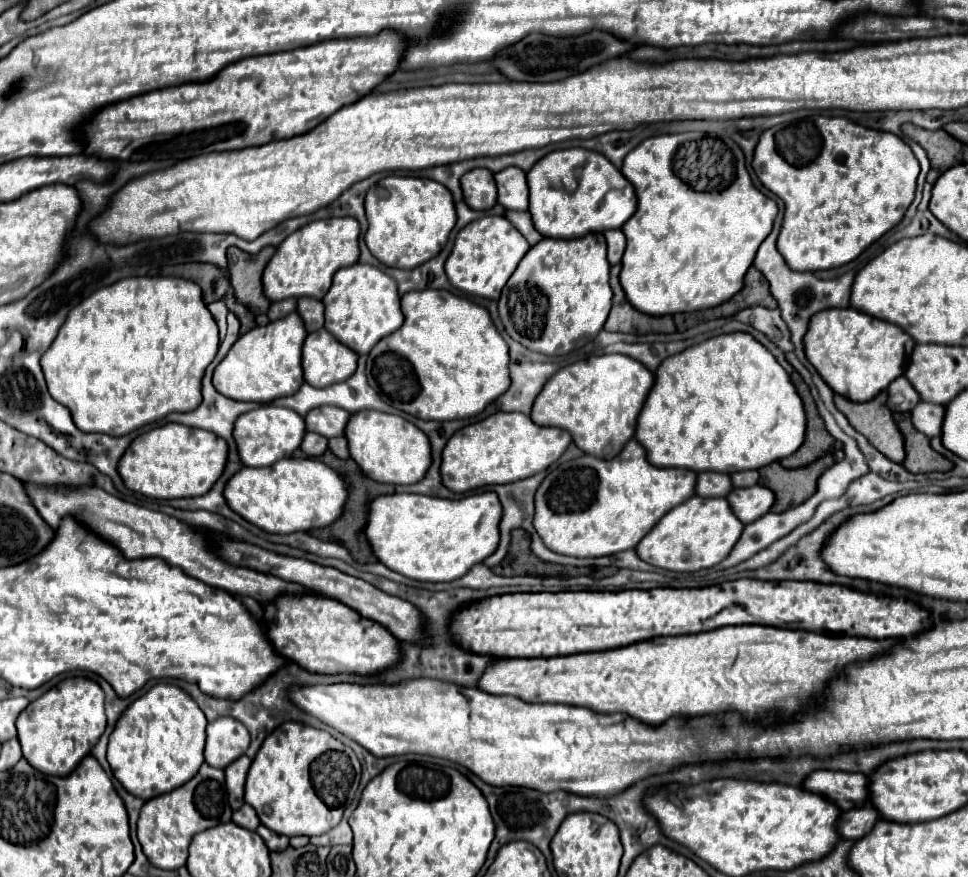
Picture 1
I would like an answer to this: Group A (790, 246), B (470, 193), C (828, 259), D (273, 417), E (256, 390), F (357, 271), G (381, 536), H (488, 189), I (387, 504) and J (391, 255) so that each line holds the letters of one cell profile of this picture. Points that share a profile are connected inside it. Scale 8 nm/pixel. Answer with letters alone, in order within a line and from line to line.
A C
B H
D
E
F
G I
J

